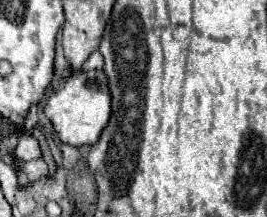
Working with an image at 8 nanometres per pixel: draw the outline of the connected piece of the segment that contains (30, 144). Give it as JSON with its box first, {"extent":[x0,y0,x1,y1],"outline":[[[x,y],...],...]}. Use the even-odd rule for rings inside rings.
{"extent":[16,136,42,160],"outline":[[[22,136],[16,146],[16,158],[18,160],[36,160],[42,156],[40,144],[34,136]]]}

